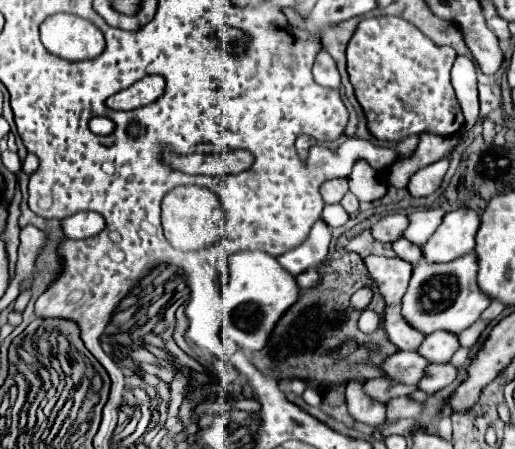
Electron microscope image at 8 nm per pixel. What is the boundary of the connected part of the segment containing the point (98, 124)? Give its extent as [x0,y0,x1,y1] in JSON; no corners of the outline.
[90,118,114,134]

